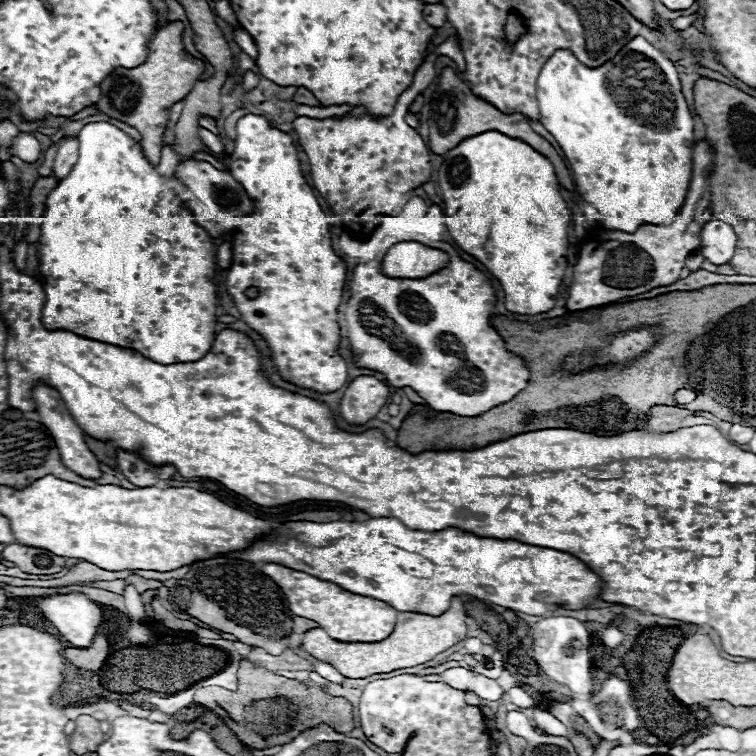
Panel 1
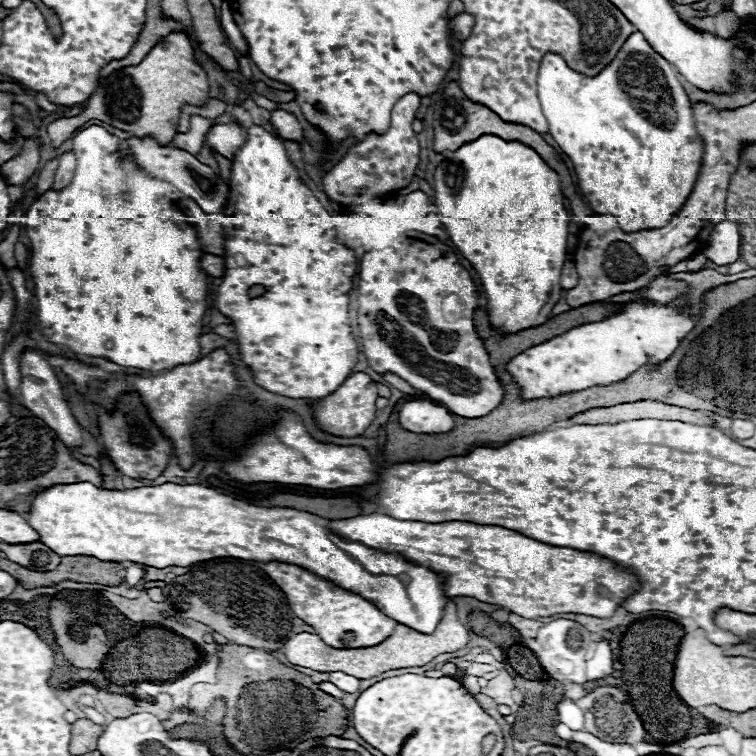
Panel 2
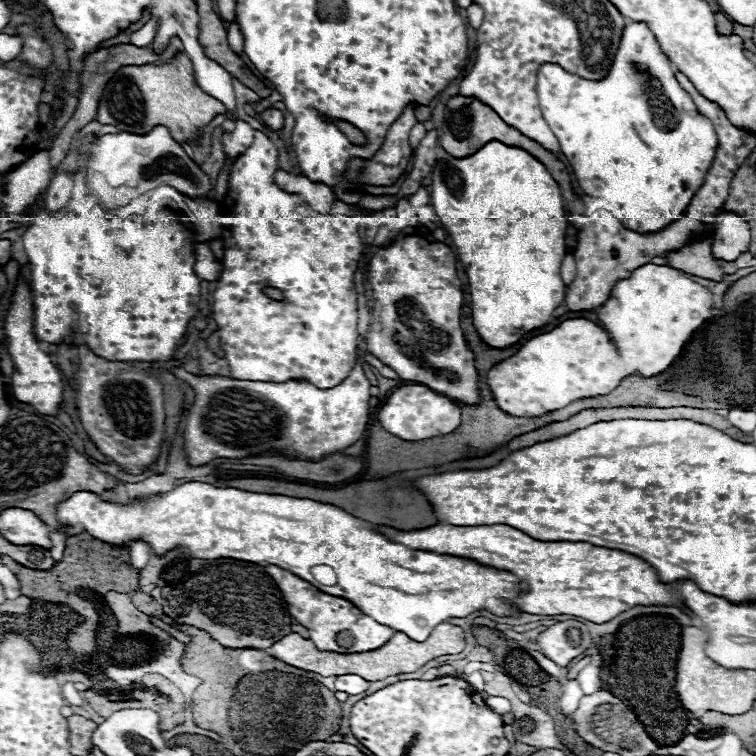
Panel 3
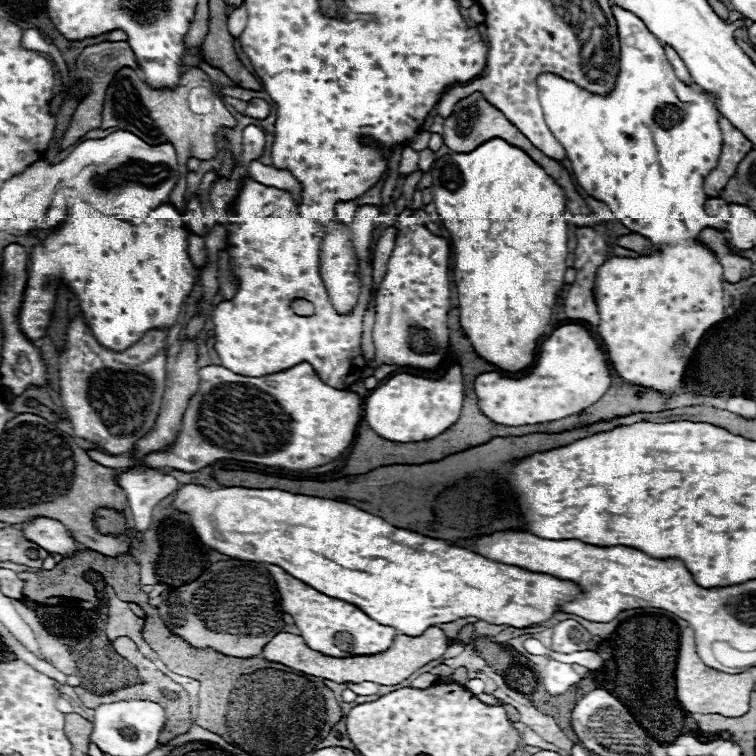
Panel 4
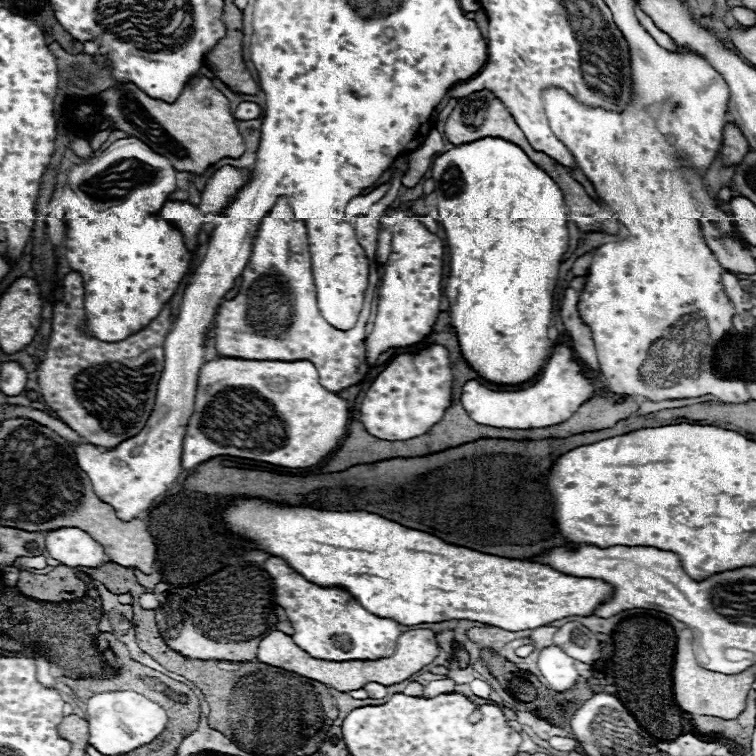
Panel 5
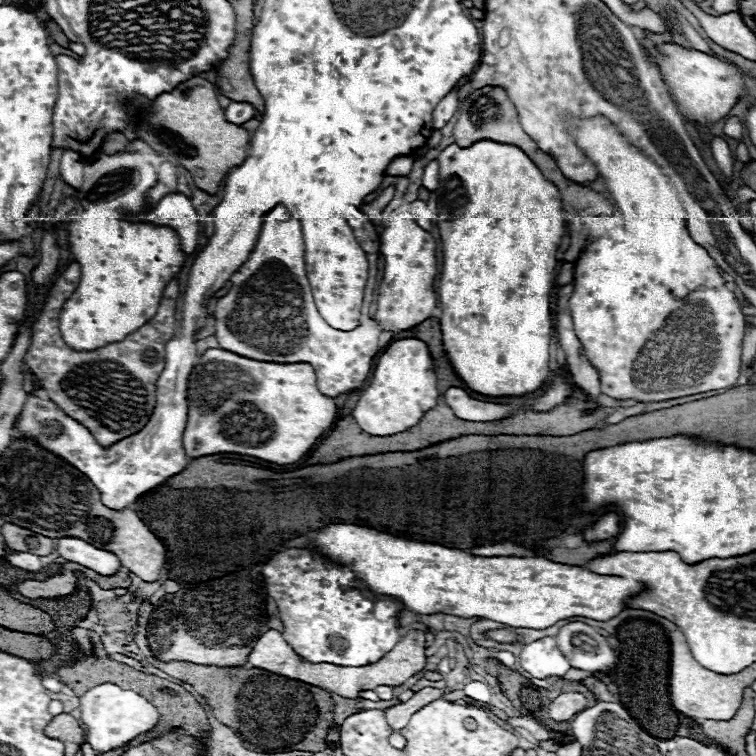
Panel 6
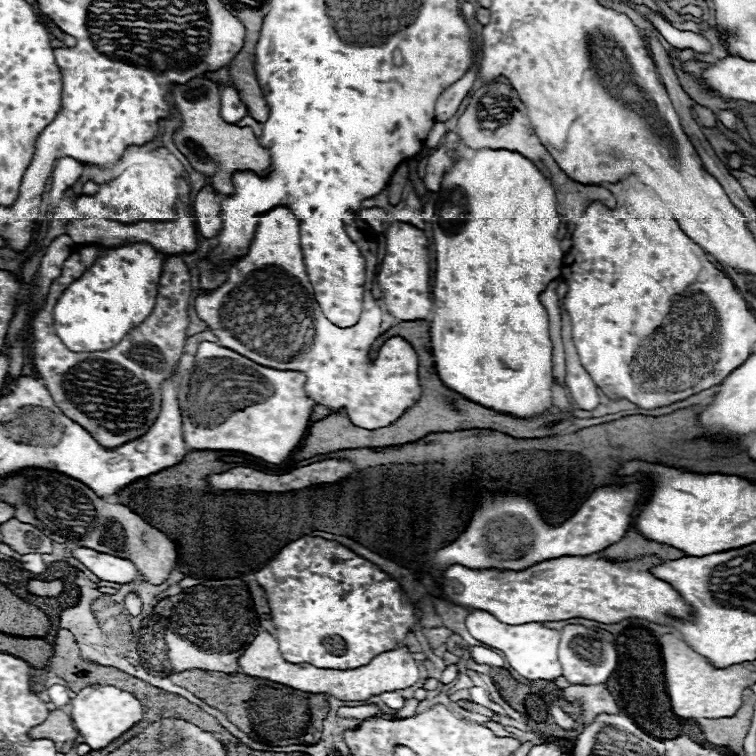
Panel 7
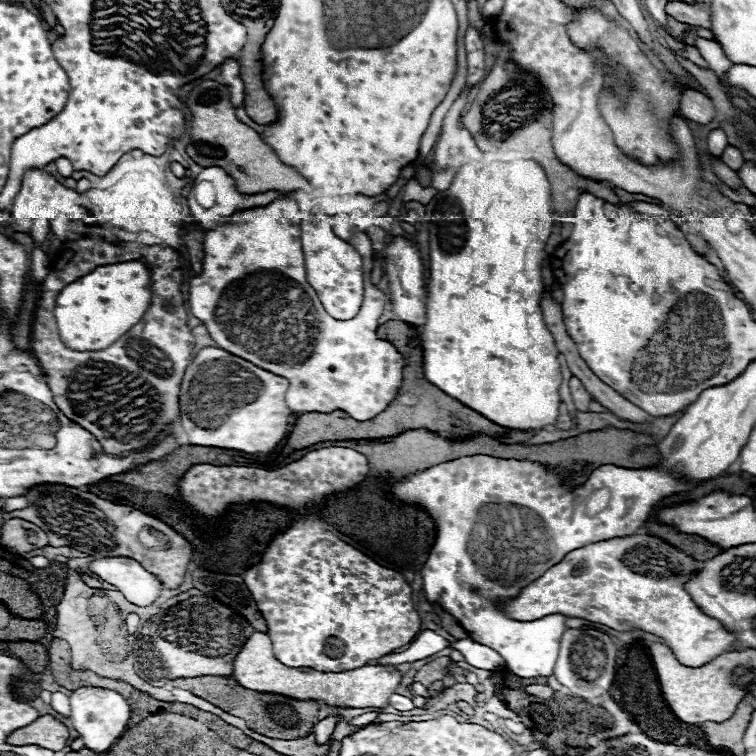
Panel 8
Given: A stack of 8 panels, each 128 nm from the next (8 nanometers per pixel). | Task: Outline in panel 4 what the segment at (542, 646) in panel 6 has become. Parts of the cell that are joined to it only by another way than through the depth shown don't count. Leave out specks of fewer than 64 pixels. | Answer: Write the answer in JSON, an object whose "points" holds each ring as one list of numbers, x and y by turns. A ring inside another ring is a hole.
{"points":[[550,660,546,666,546,674,544,674,544,686,552,696,564,694,570,686,578,684,580,676,572,670,570,664,558,662,558,660]]}

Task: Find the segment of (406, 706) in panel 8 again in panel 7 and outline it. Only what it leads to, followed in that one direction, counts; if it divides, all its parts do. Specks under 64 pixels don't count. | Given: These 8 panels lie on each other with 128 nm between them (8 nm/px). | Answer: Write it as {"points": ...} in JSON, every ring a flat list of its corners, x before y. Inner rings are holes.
{"points":[[384,692,384,694,378,694,380,700,388,706,388,708,394,708,394,710,400,710,404,706,404,698,398,694,398,692]]}

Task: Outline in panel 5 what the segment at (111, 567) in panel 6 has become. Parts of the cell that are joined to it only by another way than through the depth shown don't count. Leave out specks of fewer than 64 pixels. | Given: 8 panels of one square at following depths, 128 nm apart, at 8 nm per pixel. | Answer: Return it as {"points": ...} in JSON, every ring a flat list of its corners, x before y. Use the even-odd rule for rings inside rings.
{"points":[[60,528,44,532,46,536,46,550,52,558,66,566,90,566,98,568,108,558,98,542,94,542,88,534,78,528]]}

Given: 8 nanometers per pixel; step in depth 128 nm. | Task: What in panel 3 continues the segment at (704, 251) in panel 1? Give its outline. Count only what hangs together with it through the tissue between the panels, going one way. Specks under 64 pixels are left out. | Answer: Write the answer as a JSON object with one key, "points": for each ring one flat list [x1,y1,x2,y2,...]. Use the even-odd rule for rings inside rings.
{"points":[[722,216,712,242,714,258,734,262,742,252,748,250,748,244,750,244,748,222,736,216]]}

